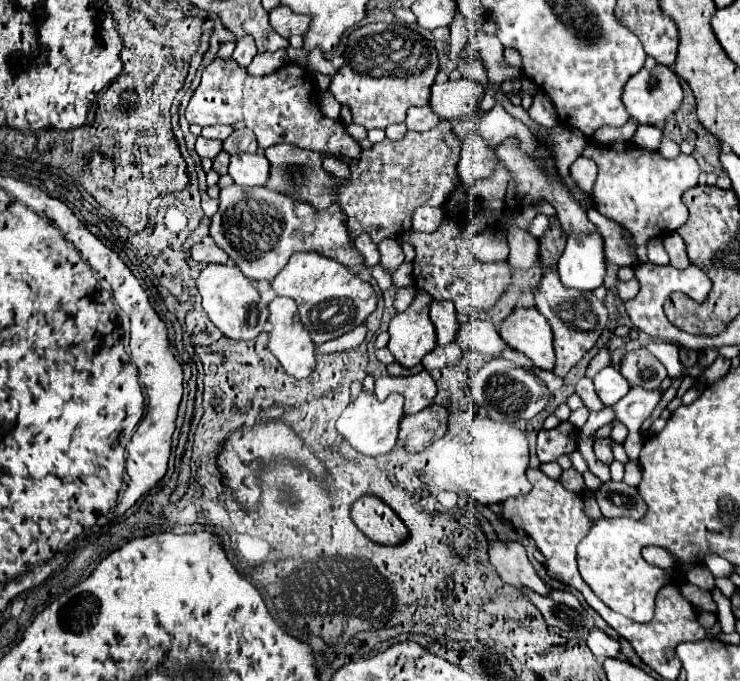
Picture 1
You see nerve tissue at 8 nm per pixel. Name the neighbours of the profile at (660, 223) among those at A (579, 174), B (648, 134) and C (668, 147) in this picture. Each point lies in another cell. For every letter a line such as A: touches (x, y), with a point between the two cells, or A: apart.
A: touches (596, 172)
B: touches (643, 147)
C: touches (668, 157)

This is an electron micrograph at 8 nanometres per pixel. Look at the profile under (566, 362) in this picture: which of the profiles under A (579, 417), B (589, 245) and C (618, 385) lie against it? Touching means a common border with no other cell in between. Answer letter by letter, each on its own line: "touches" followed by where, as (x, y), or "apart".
A: apart
B: touches (569, 287)
C: apart

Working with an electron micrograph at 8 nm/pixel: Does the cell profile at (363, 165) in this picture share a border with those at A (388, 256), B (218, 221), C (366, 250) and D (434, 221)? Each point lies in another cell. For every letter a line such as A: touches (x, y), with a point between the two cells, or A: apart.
A: touches (387, 238)
B: touches (315, 208)
C: touches (367, 235)
D: touches (421, 206)

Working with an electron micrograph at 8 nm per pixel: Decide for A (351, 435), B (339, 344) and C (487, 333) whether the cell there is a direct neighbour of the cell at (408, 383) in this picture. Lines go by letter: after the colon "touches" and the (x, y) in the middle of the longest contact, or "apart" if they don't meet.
A: touches (389, 395)
B: apart
C: apart

